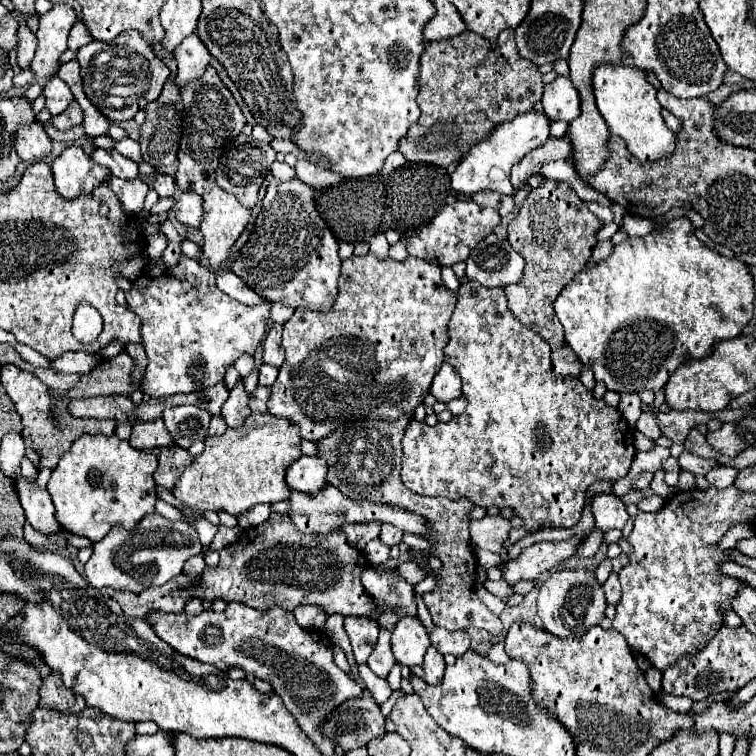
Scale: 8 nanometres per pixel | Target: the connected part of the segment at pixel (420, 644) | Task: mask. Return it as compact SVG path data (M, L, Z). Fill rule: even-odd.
M418 618L398 620L392 632L392 654L396 662L404 666L414 666L414 664L420 666L428 646L430 646L428 632L424 630Z

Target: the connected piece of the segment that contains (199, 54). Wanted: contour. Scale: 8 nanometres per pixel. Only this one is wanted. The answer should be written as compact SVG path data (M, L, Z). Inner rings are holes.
M190 34L178 48L174 50L174 58L178 64L178 86L184 86L188 80L198 80L204 74L204 68L210 62L210 52L198 38L198 34Z

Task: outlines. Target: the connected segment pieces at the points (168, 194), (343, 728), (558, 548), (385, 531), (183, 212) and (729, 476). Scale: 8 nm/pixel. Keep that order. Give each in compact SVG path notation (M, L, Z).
M158 172L152 188L158 192L160 198L172 198L174 192L176 192L176 182L174 182L172 176L166 176L166 174L160 174Z
M364 690L362 696L350 698L334 708L330 718L326 718L326 724L322 724L322 734L330 736L344 752L350 752L352 748L366 746L372 738L382 738L386 734L384 722L386 718L382 716L380 706L370 690Z
M570 536L562 542L536 542L526 548L518 556L518 560L506 562L504 580L508 584L514 584L518 580L536 580L542 572L572 558L582 542L584 536Z
M382 524L382 532L380 532L382 544L394 546L394 544L400 544L400 538L402 538L402 530L398 530L398 528L390 526L390 524Z
M182 192L172 206L172 214L184 226L198 226L202 220L202 198L194 192Z
M718 466L718 468L712 468L712 470L706 474L706 480L708 480L712 486L716 486L716 488L728 488L728 486L732 486L736 474L738 474L736 468Z

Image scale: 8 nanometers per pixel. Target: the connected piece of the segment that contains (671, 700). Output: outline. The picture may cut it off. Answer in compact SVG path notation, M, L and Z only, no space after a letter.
M662 694L662 696L660 696L660 700L662 700L662 704L664 704L664 706L668 706L668 708L672 708L672 710L676 710L676 712L682 712L682 714L686 714L686 712L692 708L692 700L690 700L688 696Z

